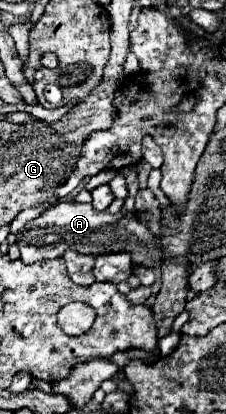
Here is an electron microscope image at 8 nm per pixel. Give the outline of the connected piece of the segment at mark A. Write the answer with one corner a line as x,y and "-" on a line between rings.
132,195
126,197
122,211
116,215
110,215
108,211
96,211
90,203
60,201
54,207
48,207
40,217
26,223
20,233
16,233
16,245
22,253
20,259
24,263
36,263
42,259
62,257
64,251
68,251
68,249
78,251
78,253
88,253
88,255
128,251
134,255
136,265
150,267
154,235
150,233
150,229
142,221
124,219
126,211
136,211

